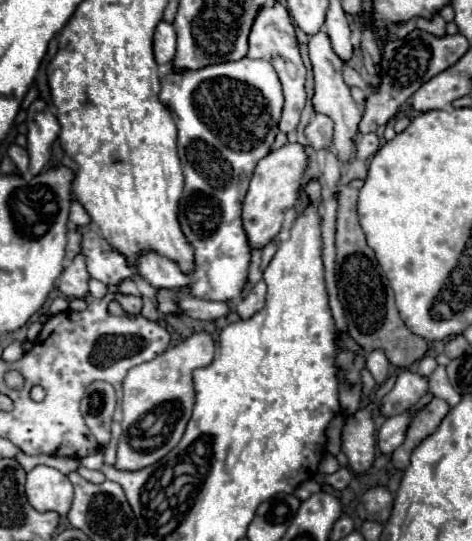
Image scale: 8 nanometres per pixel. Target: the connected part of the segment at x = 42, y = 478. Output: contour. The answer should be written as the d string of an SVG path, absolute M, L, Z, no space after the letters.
M37 466L27 474L25 494L29 504L39 512L55 510L65 516L71 508L73 486L65 474L49 466Z

